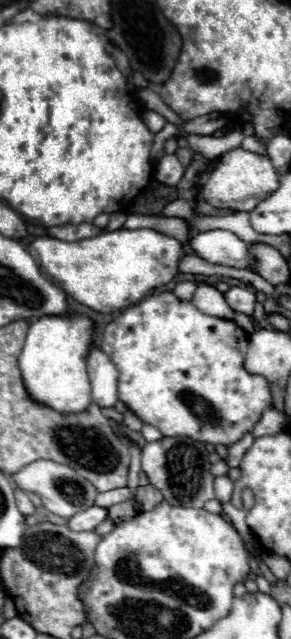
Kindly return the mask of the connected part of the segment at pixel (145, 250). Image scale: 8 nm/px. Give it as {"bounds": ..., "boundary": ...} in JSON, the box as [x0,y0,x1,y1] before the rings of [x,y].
{"bounds":[27,230,181,314],"boundary":[[[115,230],[103,232],[93,238],[83,238],[77,242],[63,242],[51,236],[35,238],[27,250],[37,260],[39,268],[47,272],[51,282],[61,288],[67,296],[75,298],[83,306],[111,314],[125,306],[137,304],[151,290],[169,284],[177,274],[177,264],[181,260],[181,242],[159,234],[155,230]]]}

